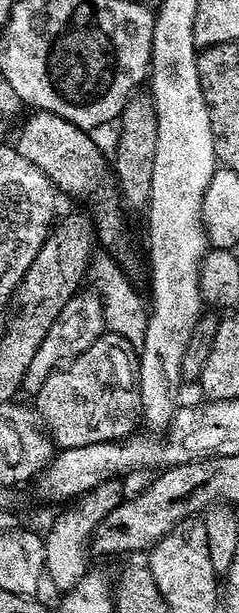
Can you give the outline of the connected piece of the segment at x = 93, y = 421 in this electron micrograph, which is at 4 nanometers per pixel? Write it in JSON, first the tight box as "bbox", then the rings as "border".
{"bbox":[33,333,141,449],"border":[[[105,333],[97,341],[93,341],[93,345],[89,345],[89,349],[85,349],[85,353],[81,353],[75,359],[70,360],[62,369],[56,369],[51,372],[51,376],[47,378],[41,385],[41,389],[34,392],[33,399],[35,399],[34,406],[37,408],[38,418],[41,420],[44,428],[49,432],[54,446],[62,449],[65,447],[80,447],[81,445],[93,445],[94,443],[113,443],[122,441],[134,434],[141,423],[141,408],[139,406],[139,356],[136,348],[132,347],[129,341],[125,341],[120,335],[112,335]]]}

